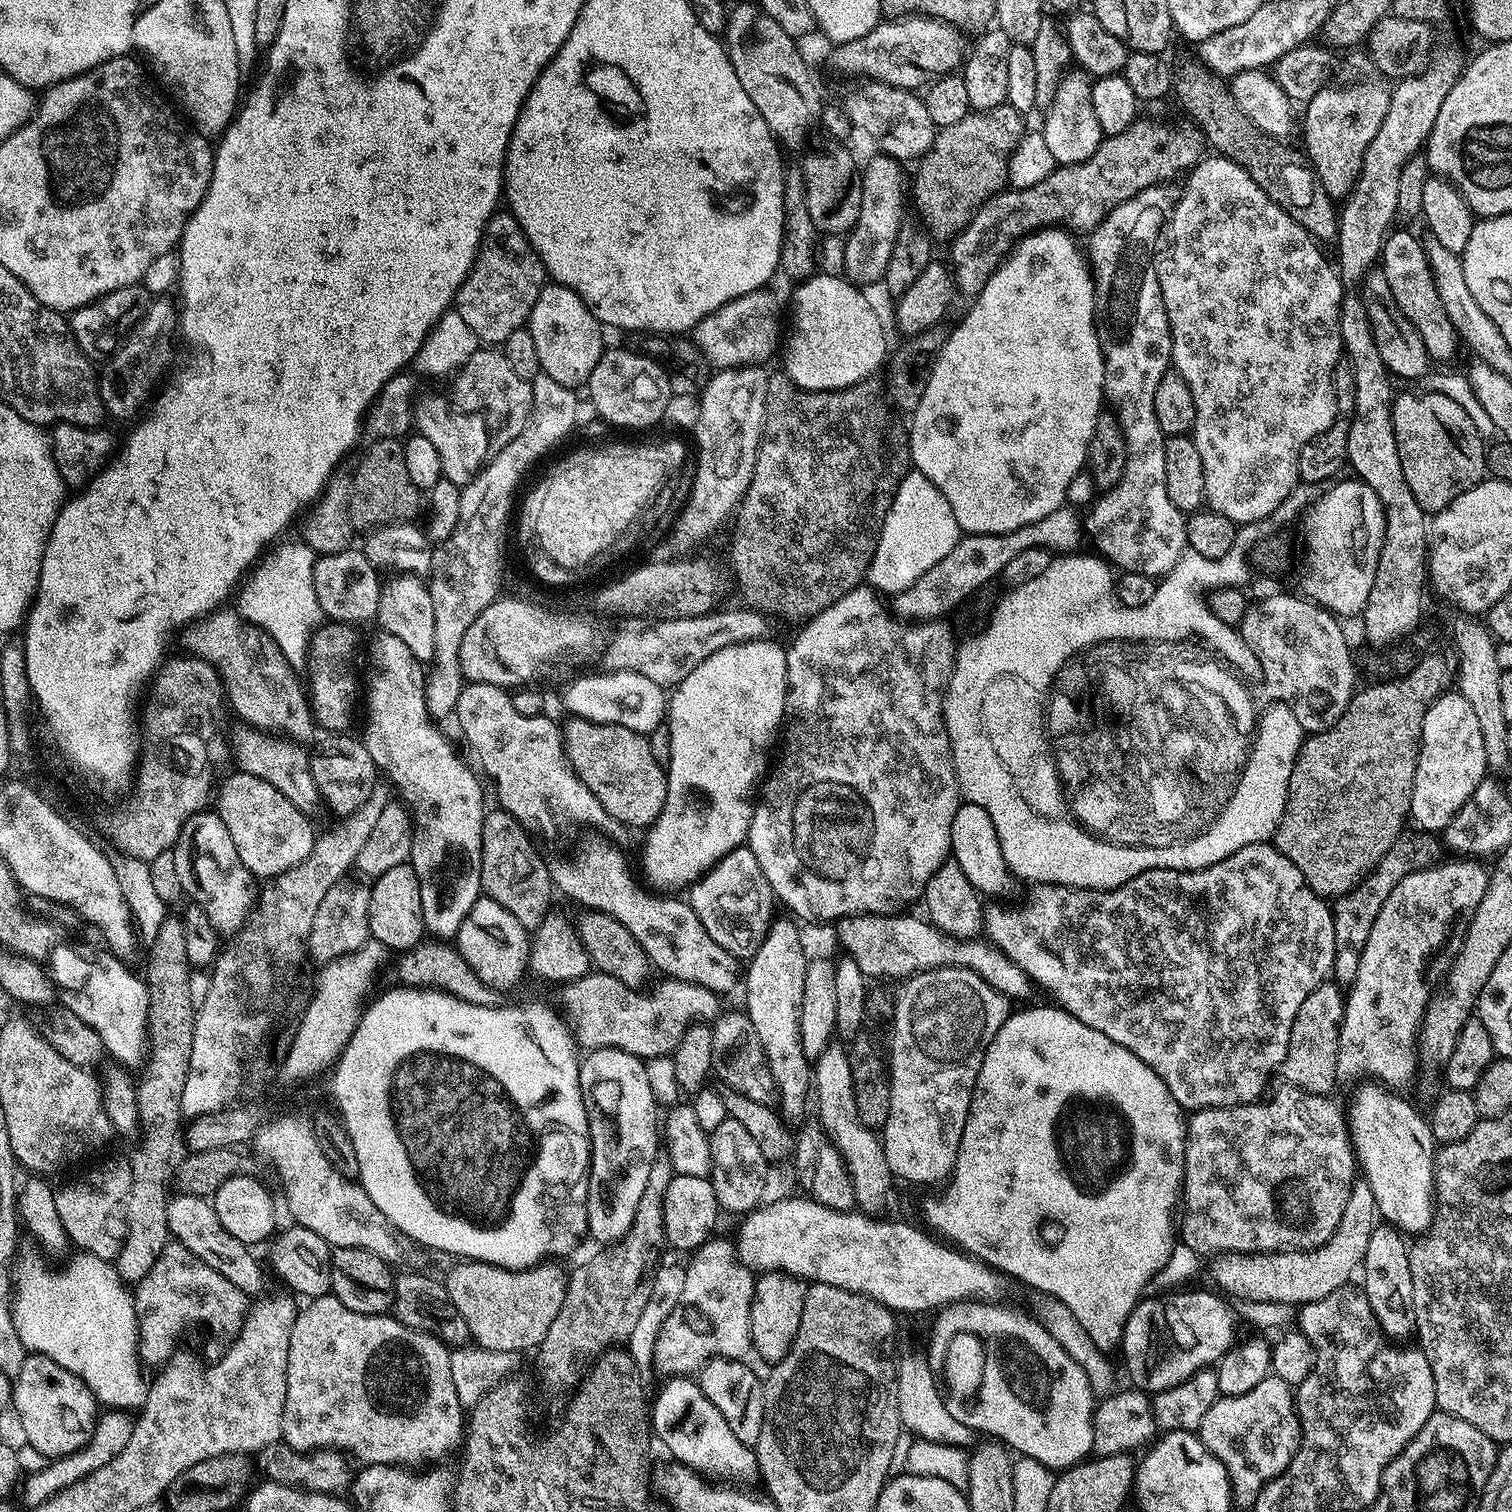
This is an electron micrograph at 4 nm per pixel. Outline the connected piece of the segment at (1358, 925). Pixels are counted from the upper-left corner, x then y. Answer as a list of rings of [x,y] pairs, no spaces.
[[[1424,834],[1408,835],[1401,835],[1400,839],[1394,842],[1392,849],[1383,856],[1376,869],[1359,886],[1335,901],[1332,908],[1332,921],[1336,931],[1334,976],[1341,985],[1351,985],[1352,979],[1356,977],[1360,955],[1370,934],[1370,926],[1374,926],[1374,918],[1378,918],[1378,910],[1382,910],[1382,902],[1386,902],[1390,890],[1394,890],[1394,886],[1398,886],[1398,882],[1402,882],[1406,874],[1417,872],[1419,868],[1429,867],[1431,860],[1428,859],[1432,856],[1432,844],[1428,840],[1431,839]]]

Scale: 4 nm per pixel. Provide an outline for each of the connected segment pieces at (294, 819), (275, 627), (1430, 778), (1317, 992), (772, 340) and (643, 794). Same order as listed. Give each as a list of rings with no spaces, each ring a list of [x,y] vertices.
[[[233,772],[233,776],[225,778],[224,785],[223,780],[219,785],[214,808],[219,812],[222,822],[226,822],[230,838],[234,838],[234,850],[238,850],[238,858],[242,858],[256,878],[275,878],[291,867],[298,866],[310,854],[317,840],[317,833],[312,833],[313,821],[302,810],[298,810],[298,806],[294,806],[286,794],[278,794],[270,782],[254,778],[254,774],[249,772]]]
[[[306,542],[283,544],[276,546],[281,548],[273,547],[255,565],[246,583],[239,589],[238,612],[253,629],[272,639],[292,669],[300,670],[300,667],[303,669],[309,663],[313,637],[325,619],[318,594],[314,594],[314,566],[318,554]]]
[[[1459,690],[1445,691],[1437,696],[1426,710],[1426,718],[1422,722],[1420,757],[1416,760],[1416,773],[1412,783],[1411,823],[1416,823],[1420,827],[1417,829],[1428,834],[1443,833],[1444,827],[1456,816],[1456,811],[1470,799],[1474,790],[1485,780],[1488,771],[1486,746],[1482,746],[1482,729],[1478,727],[1474,709],[1470,707],[1470,702],[1466,702],[1466,698],[1462,698]]]
[[[1325,982],[1310,990],[1310,998],[1302,1002],[1290,1030],[1290,1042],[1282,1065],[1285,1085],[1319,1096],[1328,1096],[1331,1088],[1337,1087],[1338,1038],[1344,1017],[1345,999],[1341,985],[1336,982]]]
[[[761,290],[732,299],[693,328],[692,339],[702,349],[703,356],[713,369],[758,364],[773,354],[778,342],[778,320],[776,310],[766,293],[767,291]]]
[[[565,719],[562,724],[564,749],[572,769],[582,782],[602,802],[602,806],[617,825],[647,829],[662,814],[668,793],[665,765],[654,758],[650,742],[643,732],[626,730],[617,724],[595,724],[589,720]]]

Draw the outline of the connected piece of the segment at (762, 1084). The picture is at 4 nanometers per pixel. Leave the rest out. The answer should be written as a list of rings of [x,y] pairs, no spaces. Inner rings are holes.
[[[747,1011],[728,1012],[716,1017],[711,1025],[714,1038],[714,1058],[712,1071],[715,1079],[720,1079],[725,1089],[742,1094],[754,1102],[769,1106],[778,1100],[776,1082],[770,1072],[770,1066],[764,1059],[762,1042],[758,1038],[758,1030],[754,1030],[754,1022],[750,1022]]]

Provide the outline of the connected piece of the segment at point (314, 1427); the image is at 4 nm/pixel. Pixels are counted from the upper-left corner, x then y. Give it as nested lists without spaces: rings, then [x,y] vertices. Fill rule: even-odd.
[[[334,1295],[318,1296],[307,1301],[305,1308],[296,1313],[296,1321],[290,1330],[290,1350],[286,1362],[286,1406],[282,1410],[283,1443],[289,1444],[299,1452],[315,1452],[317,1450],[339,1450],[348,1454],[353,1452],[361,1461],[361,1465],[387,1464],[391,1466],[410,1466],[406,1464],[424,1464],[427,1460],[440,1460],[447,1452],[461,1447],[466,1431],[466,1409],[458,1398],[458,1390],[454,1390],[454,1378],[450,1374],[450,1348],[444,1341],[425,1332],[402,1326],[391,1314],[371,1316],[358,1314],[358,1310],[350,1310],[350,1306],[342,1306]]]

